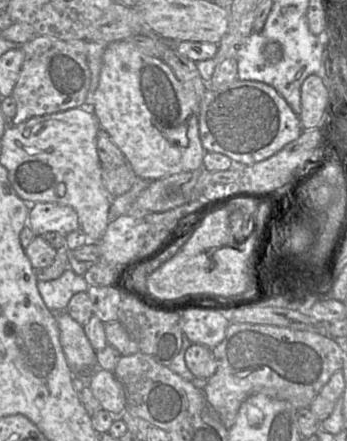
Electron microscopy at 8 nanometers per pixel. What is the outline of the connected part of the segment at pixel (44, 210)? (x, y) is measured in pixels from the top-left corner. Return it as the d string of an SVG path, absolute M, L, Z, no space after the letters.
M46 202L25 203L30 208L27 226L35 236L42 236L47 232L58 232L66 236L80 228L78 215L69 206Z

